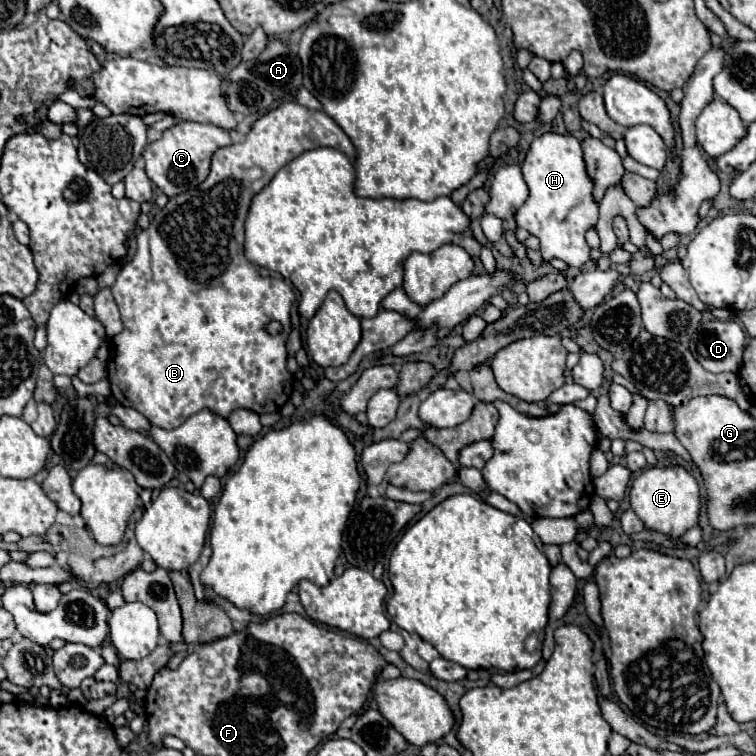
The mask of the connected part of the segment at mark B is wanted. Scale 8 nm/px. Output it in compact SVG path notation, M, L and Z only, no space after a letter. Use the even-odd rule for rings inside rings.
M286 101L276 111L258 119L244 143L218 149L212 157L206 181L172 197L166 207L154 215L150 227L136 237L136 253L132 261L121 268L112 285L124 331L110 339L108 381L120 405L136 409L156 427L176 429L184 419L206 407L222 417L228 417L240 407L262 415L280 411L290 399L294 377L286 371L286 339L290 331L290 309L296 301L295 291L283 278L262 277L258 267L244 257L244 221L252 197L260 193L286 163L316 147L334 147L352 161L356 159L352 141L332 117L324 111L312 111L294 101ZM270 321L282 321L284 333L276 337L268 335L266 325Z

